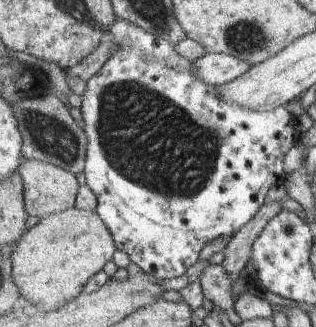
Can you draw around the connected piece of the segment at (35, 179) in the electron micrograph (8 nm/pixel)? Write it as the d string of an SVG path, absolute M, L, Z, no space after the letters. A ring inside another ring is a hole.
M37 159L25 160L19 172L24 179L24 202L30 216L38 217L41 220L51 214L76 207L80 185L75 174L55 166L55 164Z

